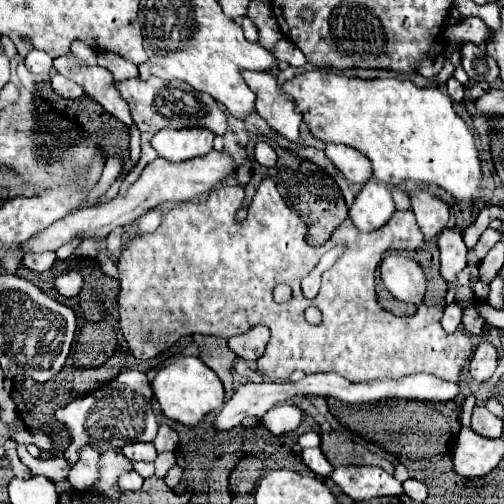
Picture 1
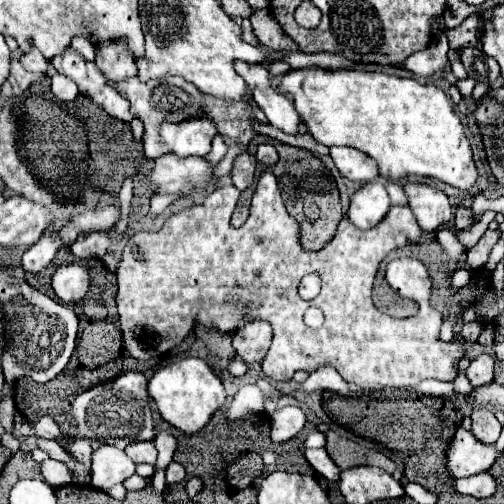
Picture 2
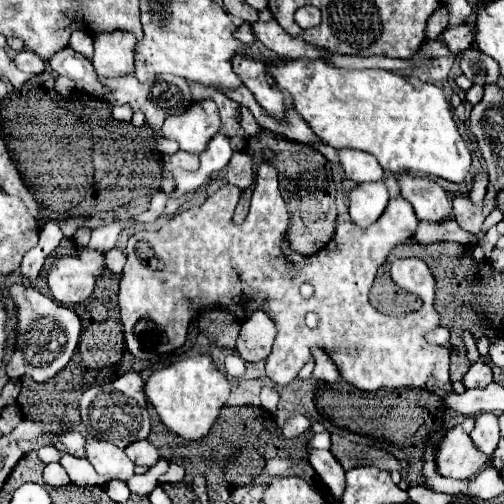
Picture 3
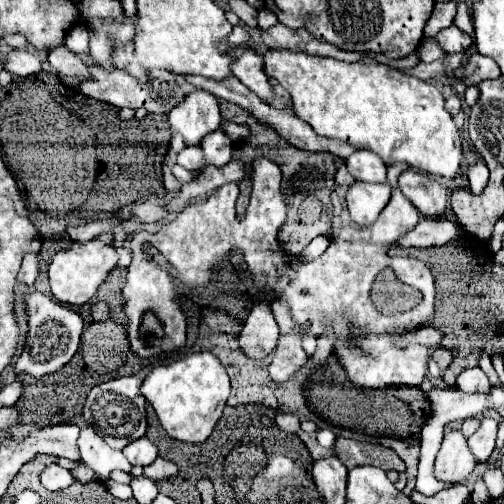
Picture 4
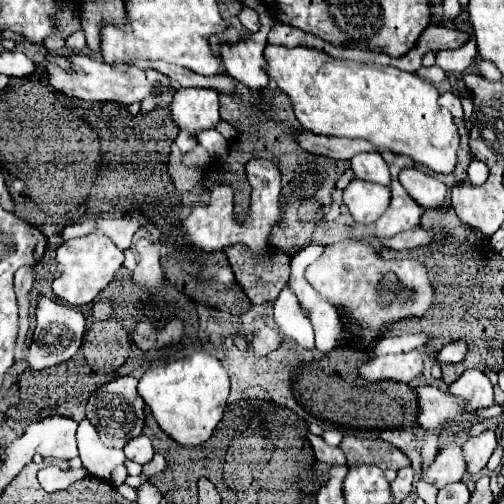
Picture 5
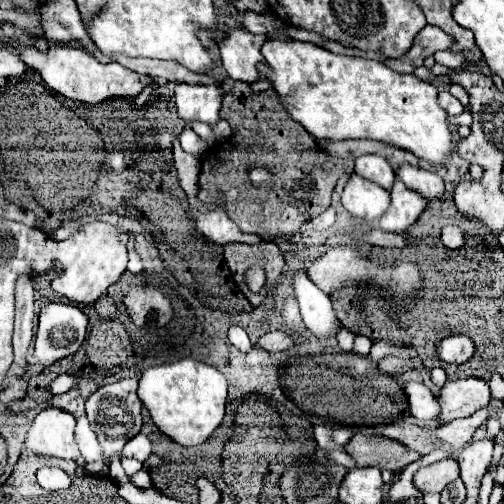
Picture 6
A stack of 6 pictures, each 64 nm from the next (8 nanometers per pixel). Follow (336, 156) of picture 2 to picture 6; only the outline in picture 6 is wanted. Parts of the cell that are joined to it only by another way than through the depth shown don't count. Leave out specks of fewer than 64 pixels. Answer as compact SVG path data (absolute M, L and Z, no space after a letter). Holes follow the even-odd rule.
M366 154L366 156L358 156L356 158L356 168L354 172L370 182L376 182L378 186L390 190L392 188L392 182L396 178L396 174L392 172L390 164L382 158L382 156L376 156L376 154Z

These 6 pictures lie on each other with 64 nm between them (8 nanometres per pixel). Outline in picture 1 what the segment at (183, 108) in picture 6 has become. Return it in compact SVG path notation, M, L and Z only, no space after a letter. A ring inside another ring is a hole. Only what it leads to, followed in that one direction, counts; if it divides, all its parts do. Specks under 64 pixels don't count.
M164 128L152 136L152 148L160 158L170 162L184 162L196 156L204 156L212 150L214 134L204 128Z

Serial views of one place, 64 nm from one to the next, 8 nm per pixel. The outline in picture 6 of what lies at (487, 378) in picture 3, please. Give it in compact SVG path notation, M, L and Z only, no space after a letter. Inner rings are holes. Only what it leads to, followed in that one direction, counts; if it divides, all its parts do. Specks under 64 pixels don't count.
M468 376L456 382L446 382L440 390L440 404L444 404L444 412L440 414L440 424L446 424L454 418L466 418L476 410L490 404L490 386L486 380Z

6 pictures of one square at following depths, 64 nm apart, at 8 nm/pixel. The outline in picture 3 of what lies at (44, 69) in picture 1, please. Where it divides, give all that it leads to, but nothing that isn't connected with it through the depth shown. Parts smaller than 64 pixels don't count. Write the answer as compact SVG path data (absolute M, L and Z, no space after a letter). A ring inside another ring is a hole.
M22 50L14 56L14 62L16 66L22 70L22 72L28 72L28 74L42 74L46 64L44 60L36 54L36 52L30 52L30 50Z

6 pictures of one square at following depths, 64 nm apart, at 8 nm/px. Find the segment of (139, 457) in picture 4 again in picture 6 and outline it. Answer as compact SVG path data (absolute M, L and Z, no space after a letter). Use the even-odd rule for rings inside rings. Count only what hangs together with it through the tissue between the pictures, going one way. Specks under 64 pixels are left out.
M138 434L132 440L128 440L128 444L122 450L122 456L136 458L140 462L146 462L150 454L152 454L152 444L150 444L150 440L144 434Z

